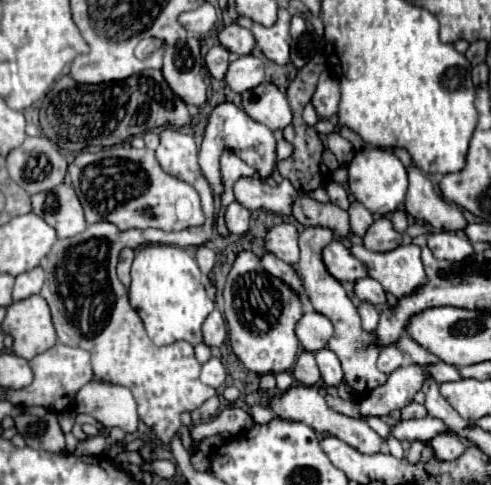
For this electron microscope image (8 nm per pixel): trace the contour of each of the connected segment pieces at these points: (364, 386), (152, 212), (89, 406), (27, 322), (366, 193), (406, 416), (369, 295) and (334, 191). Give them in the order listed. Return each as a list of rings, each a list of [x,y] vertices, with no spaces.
[[[324,226],[304,228],[300,232],[300,240],[298,240],[298,244],[300,244],[298,270],[300,270],[302,282],[304,282],[306,294],[312,302],[312,308],[332,320],[334,336],[330,338],[328,348],[338,356],[338,360],[342,364],[342,370],[344,370],[344,380],[356,392],[356,400],[360,400],[368,392],[372,392],[374,388],[384,384],[384,380],[388,380],[388,376],[376,368],[376,360],[378,360],[378,354],[382,350],[382,344],[378,342],[378,336],[370,334],[370,332],[364,332],[364,328],[360,324],[360,316],[356,312],[356,306],[346,296],[346,290],[342,288],[342,284],[336,278],[332,278],[322,264],[320,252],[332,240],[334,240],[334,232],[330,228],[324,228]]]
[[[112,148],[82,150],[68,166],[72,186],[82,202],[86,222],[112,222],[120,230],[158,228],[164,232],[186,230],[204,224],[204,212],[196,188],[168,174],[150,148]]]
[[[92,380],[76,396],[76,412],[92,414],[106,428],[122,428],[124,432],[136,432],[138,412],[132,392],[124,386]]]
[[[40,294],[8,306],[2,330],[14,336],[12,352],[26,360],[50,350],[58,340],[48,302]]]
[[[362,148],[354,154],[352,162],[348,164],[348,186],[354,198],[364,204],[372,214],[386,216],[400,208],[408,190],[408,174],[404,164],[392,150],[384,148]]]
[[[410,402],[402,408],[402,420],[414,420],[414,418],[424,418],[426,416],[426,408],[424,404],[416,404],[416,402]]]
[[[360,278],[354,282],[354,292],[360,300],[366,300],[370,304],[382,304],[386,302],[386,296],[384,296],[384,288],[374,280],[374,278]]]
[[[328,184],[326,186],[326,192],[328,192],[328,196],[330,196],[330,200],[332,200],[332,204],[338,204],[342,210],[348,210],[348,206],[350,206],[350,202],[348,202],[348,194],[346,194],[346,190],[344,190],[344,186],[340,186],[340,184]]]

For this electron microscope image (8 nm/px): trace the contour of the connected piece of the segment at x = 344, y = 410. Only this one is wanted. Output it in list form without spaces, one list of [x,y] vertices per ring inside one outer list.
[[[326,394],[326,402],[328,406],[334,410],[334,412],[340,412],[344,416],[350,416],[350,418],[364,418],[358,410],[358,404],[354,400],[342,400],[340,396],[332,396],[332,394]]]

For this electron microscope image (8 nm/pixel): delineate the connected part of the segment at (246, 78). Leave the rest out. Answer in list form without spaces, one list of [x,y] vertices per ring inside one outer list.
[[[252,54],[240,56],[236,62],[228,66],[224,80],[232,92],[242,94],[246,90],[256,88],[264,80],[264,64],[260,58]]]

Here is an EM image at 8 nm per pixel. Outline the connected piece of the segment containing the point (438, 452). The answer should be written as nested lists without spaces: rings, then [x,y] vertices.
[[[442,432],[440,436],[434,436],[428,446],[432,448],[432,454],[438,458],[438,460],[456,460],[464,450],[466,450],[466,444],[452,432]]]

